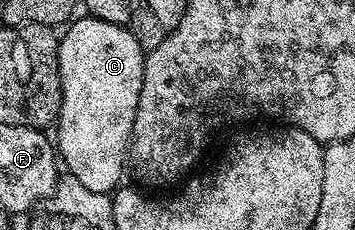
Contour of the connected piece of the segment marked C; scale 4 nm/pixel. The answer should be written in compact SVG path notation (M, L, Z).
M76 17L59 39L61 108L57 154L62 165L67 165L66 173L85 184L89 192L111 194L120 189L123 165L129 162L145 52L127 26L82 17Z

